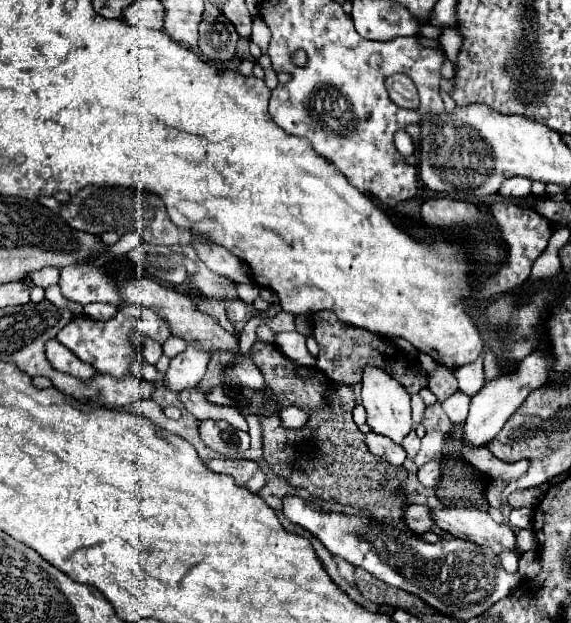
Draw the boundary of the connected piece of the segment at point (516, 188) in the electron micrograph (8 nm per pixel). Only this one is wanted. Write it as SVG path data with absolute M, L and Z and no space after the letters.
M511 177L499 189L499 197L503 199L521 201L529 195L531 195L531 181L527 181L527 177Z

